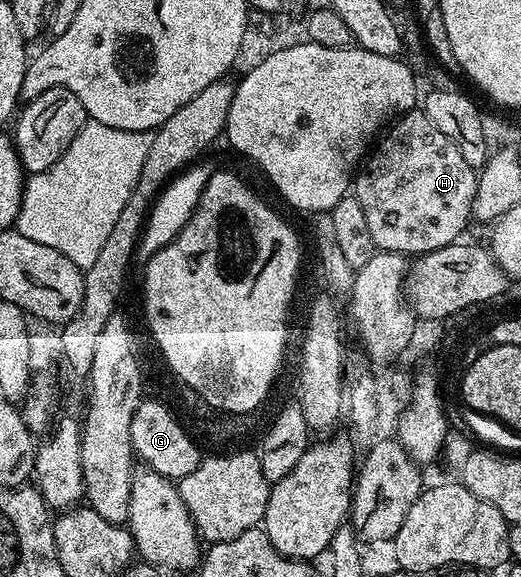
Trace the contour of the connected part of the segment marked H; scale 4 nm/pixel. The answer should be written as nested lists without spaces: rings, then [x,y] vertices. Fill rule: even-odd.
[[[419,108],[402,115],[382,138],[366,159],[367,171],[356,173],[353,179],[353,196],[365,212],[376,251],[418,256],[460,241],[467,221],[470,223],[473,218],[471,209],[475,203],[476,167],[467,163],[457,144],[437,129],[437,124],[433,124],[433,120],[429,120],[429,116],[425,116]]]

